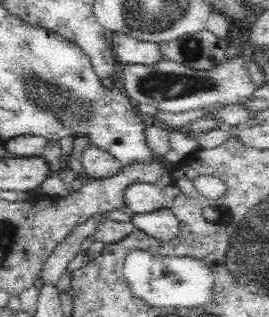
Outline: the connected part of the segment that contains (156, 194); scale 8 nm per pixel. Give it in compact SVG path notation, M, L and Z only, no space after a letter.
M136 182L126 188L124 203L133 214L148 214L166 208L164 191L158 188L157 183Z

